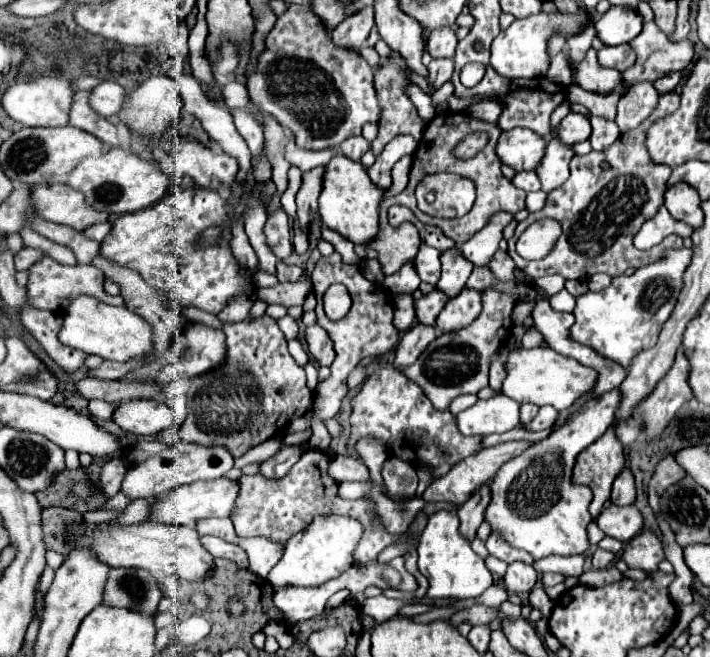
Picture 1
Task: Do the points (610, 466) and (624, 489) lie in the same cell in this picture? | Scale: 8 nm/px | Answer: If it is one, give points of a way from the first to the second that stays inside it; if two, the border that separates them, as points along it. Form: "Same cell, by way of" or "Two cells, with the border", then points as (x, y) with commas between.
Two cells, with the border (611, 500), (612, 485), (614, 484), (616, 477), (622, 472), (622, 469), (624, 469), (624, 467), (628, 465)

